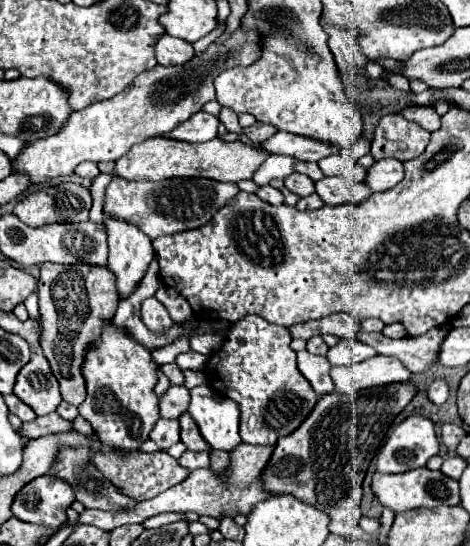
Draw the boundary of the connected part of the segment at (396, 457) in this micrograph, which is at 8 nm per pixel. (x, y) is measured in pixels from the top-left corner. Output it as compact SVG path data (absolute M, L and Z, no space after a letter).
M409 416L387 438L377 456L377 472L397 474L423 468L439 452L439 440L433 422L423 416Z

